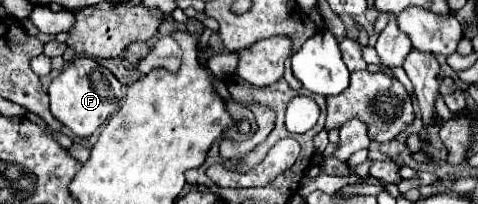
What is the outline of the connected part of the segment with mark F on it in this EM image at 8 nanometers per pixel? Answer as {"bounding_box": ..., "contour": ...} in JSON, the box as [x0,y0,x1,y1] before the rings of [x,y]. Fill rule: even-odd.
{"bounding_box":[50,58,122,138],"contour":[[[76,58],[70,66],[66,66],[50,84],[50,110],[54,118],[68,128],[78,138],[90,138],[108,116],[112,116],[122,104],[122,84],[118,78],[104,66],[100,66],[94,58]]]}

